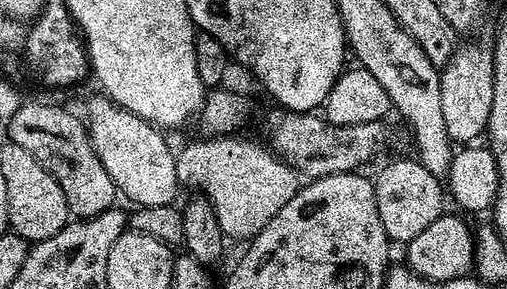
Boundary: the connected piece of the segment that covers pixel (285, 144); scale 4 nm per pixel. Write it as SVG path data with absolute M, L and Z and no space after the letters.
M273 110L277 111L269 115L268 139L273 154L302 176L309 175L305 177L310 180L364 168L361 166L371 162L389 139L389 131L384 127L386 124L379 119L366 123L331 123L317 113Z

